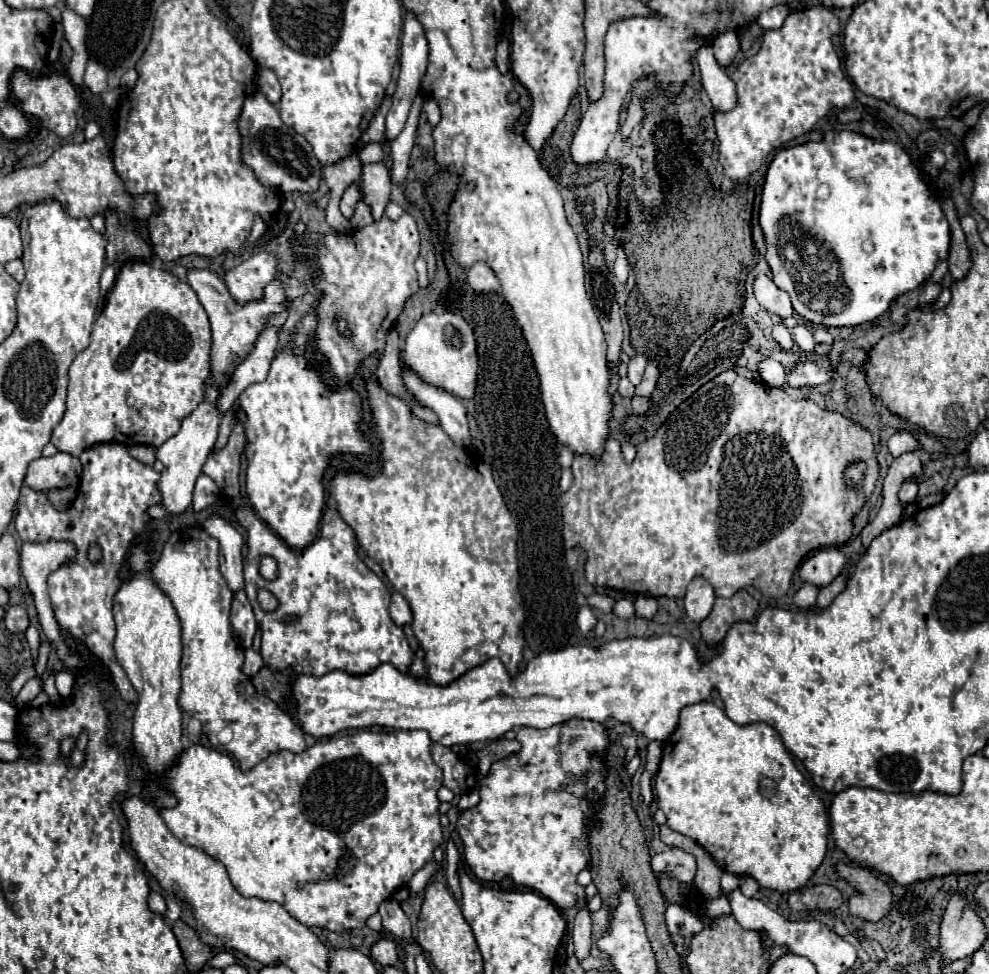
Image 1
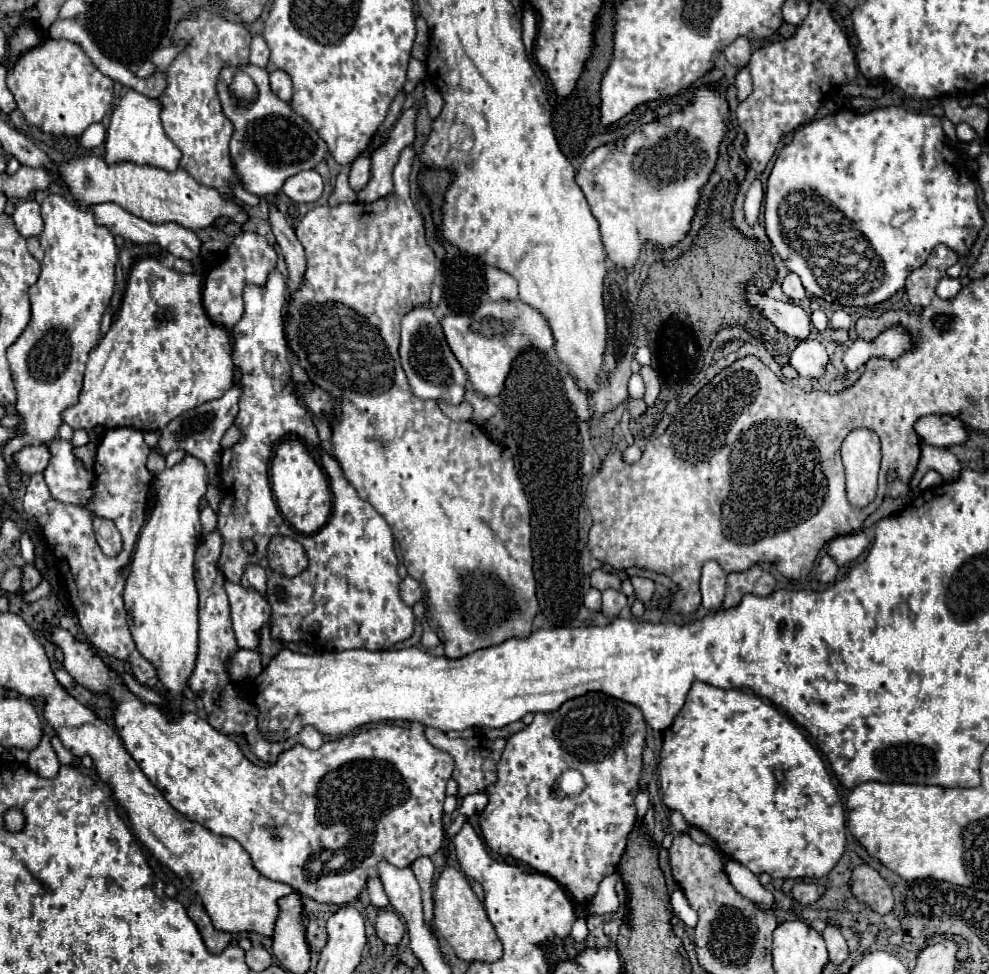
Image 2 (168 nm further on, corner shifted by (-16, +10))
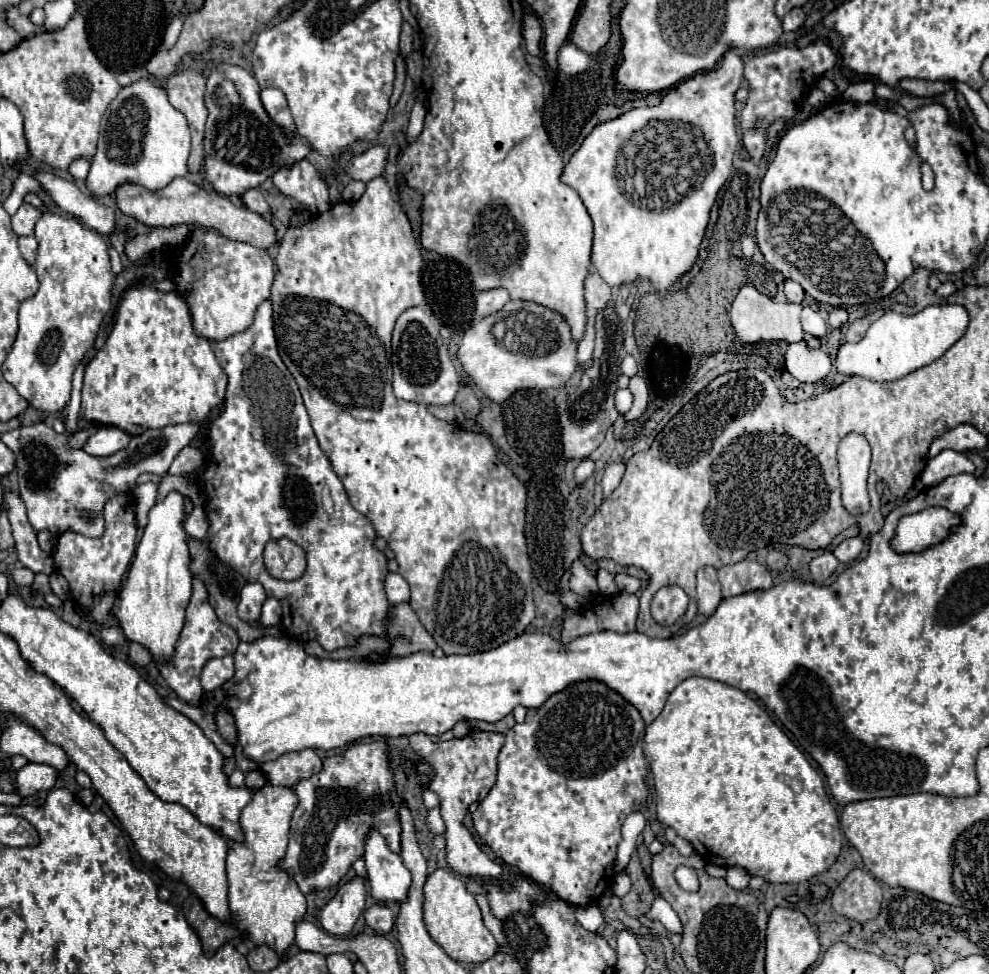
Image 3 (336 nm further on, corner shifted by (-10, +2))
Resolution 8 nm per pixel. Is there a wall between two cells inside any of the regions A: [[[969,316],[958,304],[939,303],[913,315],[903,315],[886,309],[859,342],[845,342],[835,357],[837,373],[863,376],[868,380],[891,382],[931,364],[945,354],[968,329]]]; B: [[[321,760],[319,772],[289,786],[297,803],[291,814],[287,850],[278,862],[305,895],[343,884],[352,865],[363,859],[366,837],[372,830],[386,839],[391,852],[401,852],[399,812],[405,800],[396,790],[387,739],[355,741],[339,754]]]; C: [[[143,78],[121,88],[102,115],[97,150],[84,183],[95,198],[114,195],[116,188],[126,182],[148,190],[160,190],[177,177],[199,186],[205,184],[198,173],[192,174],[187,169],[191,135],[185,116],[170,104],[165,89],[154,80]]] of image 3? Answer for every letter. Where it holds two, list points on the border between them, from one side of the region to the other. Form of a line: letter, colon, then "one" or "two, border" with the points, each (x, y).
A: one
B: one
C: one

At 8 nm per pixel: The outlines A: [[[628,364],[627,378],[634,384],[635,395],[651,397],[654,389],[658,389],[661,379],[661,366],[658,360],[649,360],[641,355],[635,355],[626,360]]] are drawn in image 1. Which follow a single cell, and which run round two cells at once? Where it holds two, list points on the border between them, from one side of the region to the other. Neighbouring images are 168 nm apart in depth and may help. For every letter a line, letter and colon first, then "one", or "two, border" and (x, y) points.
A: two, border (648, 361), (643, 371), (643, 377), (635, 387)

